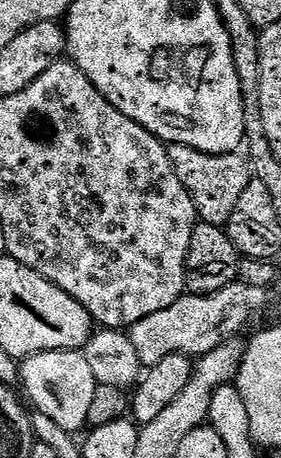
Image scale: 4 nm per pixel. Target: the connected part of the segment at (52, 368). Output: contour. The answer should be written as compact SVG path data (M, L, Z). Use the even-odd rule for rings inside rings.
M44 350L40 354L32 354L19 363L19 381L24 384L26 398L28 393L27 401L32 401L39 413L50 416L58 428L79 432L88 426L90 403L98 384L81 351Z

